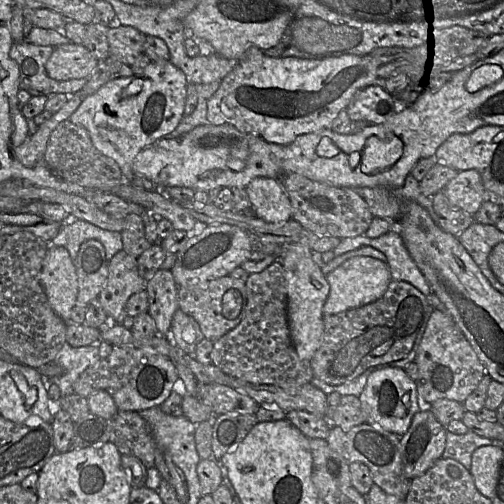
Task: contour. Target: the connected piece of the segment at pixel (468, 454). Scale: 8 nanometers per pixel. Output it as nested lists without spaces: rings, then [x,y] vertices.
[[[472,431],[464,435],[448,432],[442,458],[456,460],[469,470],[472,463],[472,454],[476,449],[483,446],[501,445],[495,440],[480,437]]]

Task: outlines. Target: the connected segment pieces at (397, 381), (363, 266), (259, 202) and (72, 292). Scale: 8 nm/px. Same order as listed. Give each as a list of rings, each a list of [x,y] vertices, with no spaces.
[[[377,366],[373,369],[358,398],[367,423],[377,425],[398,436],[408,431],[414,415],[425,407],[417,393],[415,381],[407,376],[404,369],[391,366]]]
[[[353,257],[328,273],[326,280],[329,294],[323,306],[323,315],[337,314],[378,300],[393,279],[388,266],[382,261],[372,257]]]
[[[254,178],[245,188],[255,217],[267,223],[288,221],[292,217],[290,200],[277,179]]]
[[[49,245],[40,280],[52,309],[66,325],[71,324],[70,314],[76,305],[78,281],[74,262],[66,248]]]

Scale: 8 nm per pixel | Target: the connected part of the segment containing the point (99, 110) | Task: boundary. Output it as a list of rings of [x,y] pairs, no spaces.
[[[151,61],[142,73],[114,79],[94,94],[85,97],[68,120],[85,128],[95,148],[104,156],[113,159],[120,167],[123,175],[132,183],[135,177],[133,161],[136,156],[175,130],[184,117],[187,84],[183,71],[170,61]]]

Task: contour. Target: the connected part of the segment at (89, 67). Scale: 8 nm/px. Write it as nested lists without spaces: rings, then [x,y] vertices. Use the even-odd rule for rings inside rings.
[[[82,44],[54,47],[45,65],[47,75],[57,81],[88,79],[99,61]]]

